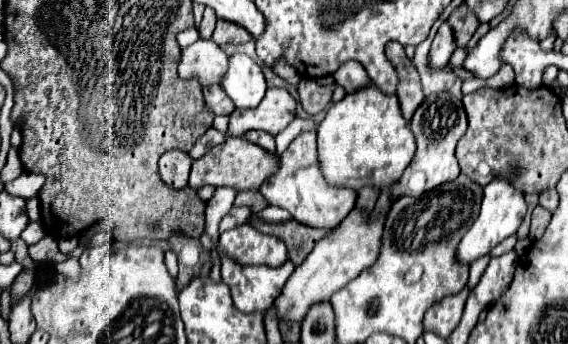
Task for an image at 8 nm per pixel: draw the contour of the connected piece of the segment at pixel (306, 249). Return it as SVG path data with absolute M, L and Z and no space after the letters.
M253 212L247 220L255 230L263 232L263 234L271 234L281 238L287 244L289 250L289 260L299 266L313 250L313 246L331 230L323 230L323 228L311 228L305 224L299 224L297 220L289 220L283 224L271 224L271 222L263 222L261 218L257 218Z

